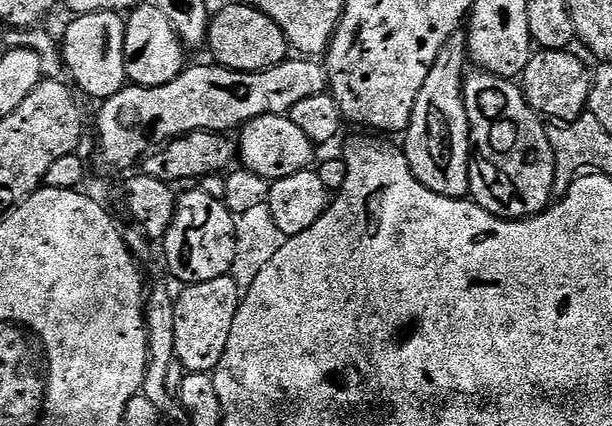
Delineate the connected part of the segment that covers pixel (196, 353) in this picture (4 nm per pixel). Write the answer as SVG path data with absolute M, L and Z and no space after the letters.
M227 275L220 279L208 279L208 283L187 285L177 294L175 307L175 355L177 364L183 365L186 373L213 374L214 368L224 359L228 347L228 335L232 335L232 323L240 307L244 292L237 286L236 279Z

